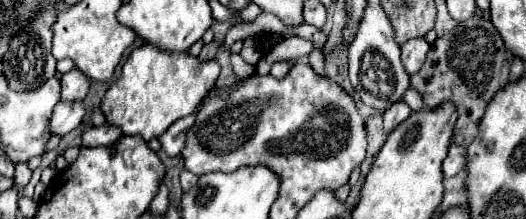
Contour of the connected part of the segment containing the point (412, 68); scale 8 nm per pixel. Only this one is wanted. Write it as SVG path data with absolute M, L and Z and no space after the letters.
M416 37L416 39L410 39L402 45L402 63L406 67L406 71L410 75L418 73L420 67L424 65L424 59L430 51L430 45L424 37Z

